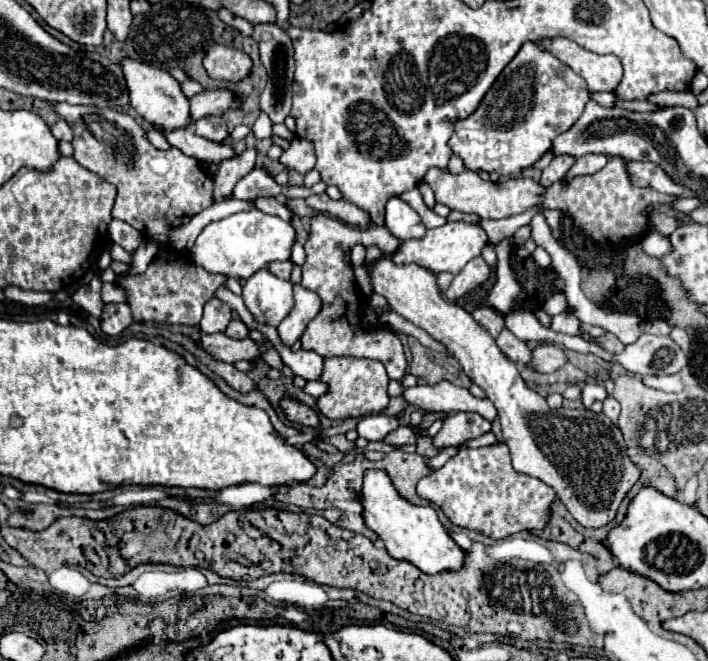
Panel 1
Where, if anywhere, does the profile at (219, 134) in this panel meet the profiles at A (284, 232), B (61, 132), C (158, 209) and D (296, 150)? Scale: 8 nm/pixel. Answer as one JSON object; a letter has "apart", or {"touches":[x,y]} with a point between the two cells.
{"A":"apart","B":"apart","C":"apart","D":"apart"}

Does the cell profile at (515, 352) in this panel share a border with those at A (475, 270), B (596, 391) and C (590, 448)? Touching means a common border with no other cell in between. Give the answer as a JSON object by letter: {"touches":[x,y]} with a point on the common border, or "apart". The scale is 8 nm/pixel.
{"A":"apart","B":"apart","C":{"touches":[506,355]}}

